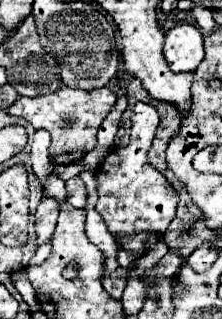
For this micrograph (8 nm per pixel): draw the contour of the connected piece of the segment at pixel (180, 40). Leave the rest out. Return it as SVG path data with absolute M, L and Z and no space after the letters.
M187 21L175 25L165 35L163 53L165 53L165 59L167 59L173 73L195 71L197 65L205 57L201 31L195 25L187 23Z

